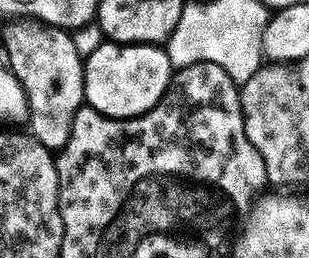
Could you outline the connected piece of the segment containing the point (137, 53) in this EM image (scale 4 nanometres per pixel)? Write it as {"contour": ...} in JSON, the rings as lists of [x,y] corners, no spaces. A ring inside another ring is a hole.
{"contour":[[[105,40],[84,59],[85,102],[108,118],[134,118],[146,114],[165,95],[175,69],[157,44],[122,44]]]}

